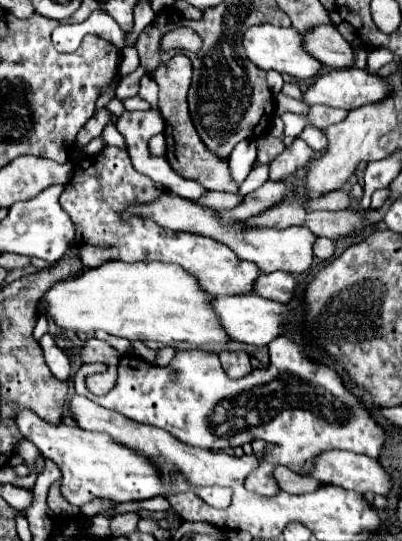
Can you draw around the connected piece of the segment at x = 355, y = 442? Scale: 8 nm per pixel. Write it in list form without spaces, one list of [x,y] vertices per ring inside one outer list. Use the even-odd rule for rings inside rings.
[[[288,337],[274,339],[268,349],[270,365],[236,381],[224,373],[218,355],[200,349],[176,353],[176,379],[172,367],[158,367],[138,355],[124,355],[118,363],[118,381],[112,391],[96,397],[84,385],[88,375],[106,371],[104,363],[82,365],[74,377],[74,391],[132,421],[160,427],[192,447],[226,451],[254,439],[264,439],[266,443],[284,447],[284,467],[290,467],[298,475],[308,475],[316,457],[330,449],[378,459],[386,443],[386,429],[344,387],[336,369],[312,361],[306,347]]]

